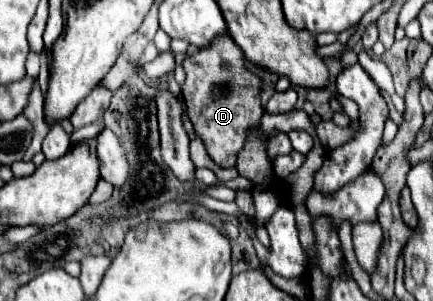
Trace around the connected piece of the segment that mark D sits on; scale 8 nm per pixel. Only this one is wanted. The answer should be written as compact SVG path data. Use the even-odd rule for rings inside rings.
M220 36L220 40L214 40L208 44L208 48L202 48L196 54L186 56L182 62L186 70L186 82L182 86L182 94L186 100L186 108L196 132L196 138L202 140L208 156L222 168L234 168L238 152L244 146L246 130L256 126L262 118L260 108L260 80L252 72L244 68L244 54L240 48L226 36ZM228 82L230 94L228 96L216 96L216 84Z

